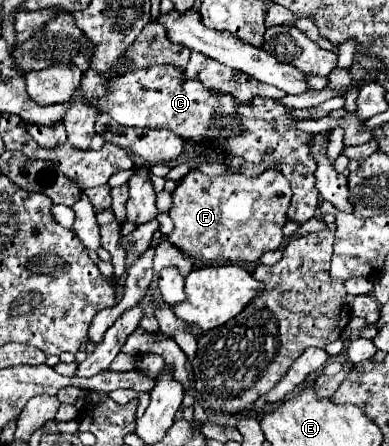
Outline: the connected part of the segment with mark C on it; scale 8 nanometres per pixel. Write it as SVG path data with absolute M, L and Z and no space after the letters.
M155 65L121 77L105 81L107 95L93 101L99 113L111 115L119 125L125 127L151 127L169 129L183 139L207 143L219 147L225 155L225 163L231 165L231 173L243 171L245 175L259 175L273 163L281 165L283 175L291 181L291 221L309 221L319 205L315 189L315 161L309 155L309 133L297 131L287 115L287 107L273 99L253 99L251 103L233 105L233 99L215 91L205 89L199 81L189 81L185 75L171 65Z

